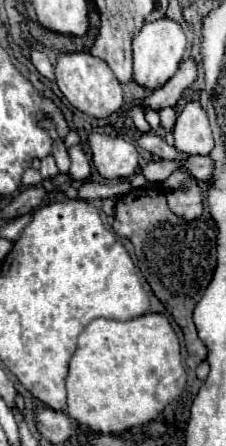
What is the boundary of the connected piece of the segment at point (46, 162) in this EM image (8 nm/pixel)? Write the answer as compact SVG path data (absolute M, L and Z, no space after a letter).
M49 154L49 156L45 156L43 160L41 160L41 176L43 178L55 178L57 174L59 174L59 170L57 170L57 164L55 164L55 158Z

